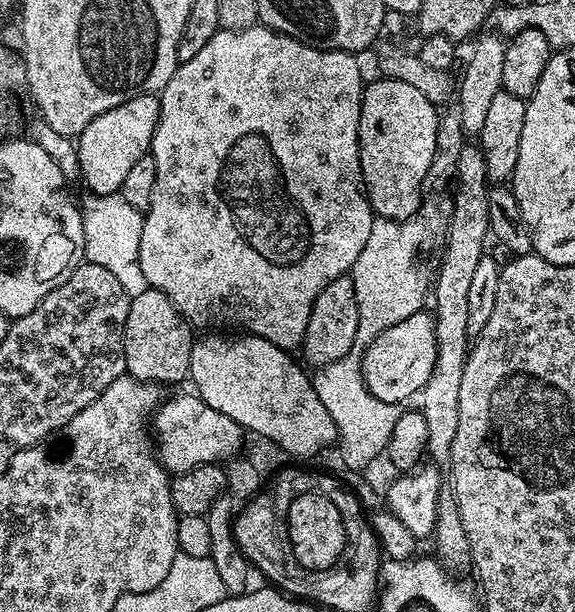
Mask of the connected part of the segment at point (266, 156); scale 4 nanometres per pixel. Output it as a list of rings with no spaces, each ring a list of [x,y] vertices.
[[[259,23],[244,31],[219,29],[201,51],[192,55],[192,59],[179,64],[172,79],[168,79],[163,87],[160,119],[156,123],[148,154],[156,165],[156,183],[152,183],[152,199],[142,218],[138,262],[140,271],[144,271],[147,286],[168,295],[168,299],[172,299],[179,313],[195,330],[206,331],[213,327],[218,331],[241,331],[252,337],[268,339],[268,343],[276,343],[276,347],[281,349],[297,350],[308,331],[308,319],[312,315],[316,295],[320,295],[320,291],[324,291],[332,279],[347,276],[357,266],[360,251],[364,249],[368,235],[372,235],[372,223],[376,220],[362,184],[358,150],[364,88],[358,60],[355,54],[305,45],[295,37],[285,37]]]

